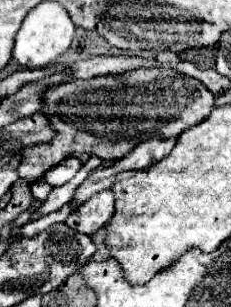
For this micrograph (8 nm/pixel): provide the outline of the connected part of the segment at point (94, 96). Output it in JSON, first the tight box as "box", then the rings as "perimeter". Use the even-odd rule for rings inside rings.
{"box":[19,69,215,183],"perimeter":[[[137,69],[121,75],[107,75],[107,77],[93,77],[87,81],[69,81],[65,85],[51,87],[45,93],[45,107],[43,111],[49,115],[51,123],[57,129],[57,135],[49,143],[41,143],[35,147],[27,147],[21,151],[23,161],[19,165],[19,179],[27,179],[29,183],[35,183],[41,179],[51,167],[55,167],[59,161],[63,161],[69,155],[79,153],[95,153],[101,159],[121,159],[129,151],[135,149],[145,139],[169,139],[179,137],[181,131],[201,123],[209,113],[215,109],[215,95],[205,89],[197,79],[181,75],[177,71],[169,69]]]}

